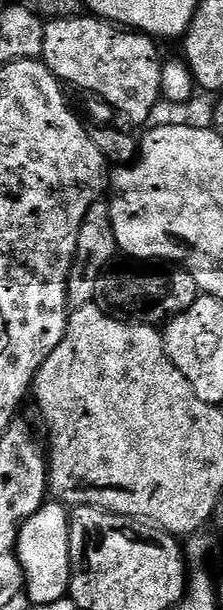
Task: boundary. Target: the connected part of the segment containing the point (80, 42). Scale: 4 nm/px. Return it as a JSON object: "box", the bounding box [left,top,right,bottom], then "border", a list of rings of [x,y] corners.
{"box":[41,17,164,123],"border":[[[80,17],[69,21],[50,21],[44,29],[41,62],[64,85],[72,83],[120,111],[131,123],[143,123],[161,103],[164,60],[159,60],[156,40],[138,31],[124,29],[106,19]]]}

